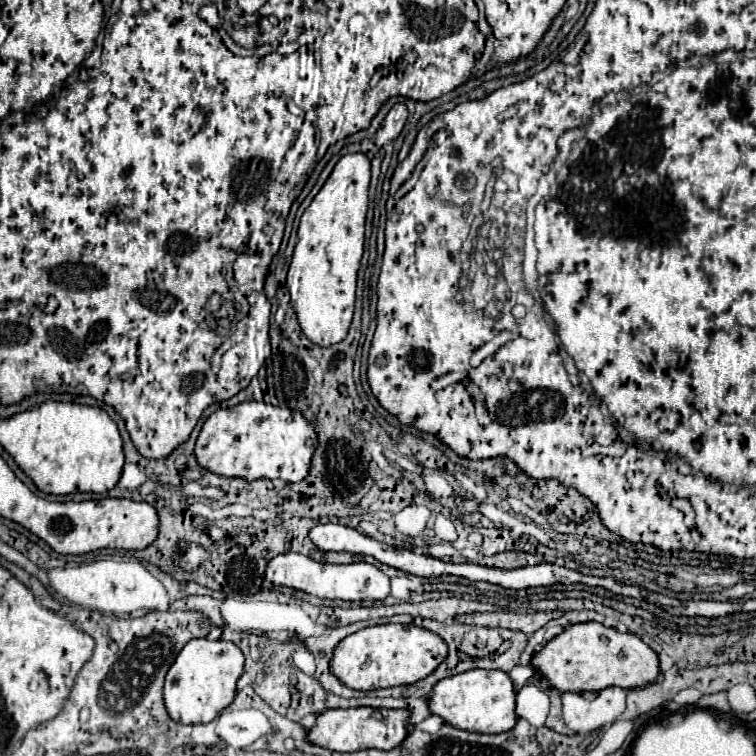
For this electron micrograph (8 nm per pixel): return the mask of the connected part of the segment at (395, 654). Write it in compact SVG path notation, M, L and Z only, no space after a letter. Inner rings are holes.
M374 625L344 637L330 659L330 671L346 687L358 691L372 691L380 687L412 685L430 675L446 659L446 643L436 633L416 625Z

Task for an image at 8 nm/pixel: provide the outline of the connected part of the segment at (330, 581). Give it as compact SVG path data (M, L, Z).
M280 553L266 567L266 579L272 585L292 587L316 595L320 599L342 599L342 601L384 601L390 595L390 579L370 563L350 565L328 565L318 563L300 553Z

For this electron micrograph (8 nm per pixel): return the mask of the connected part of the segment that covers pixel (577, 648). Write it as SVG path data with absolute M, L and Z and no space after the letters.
M578 623L550 639L538 653L532 655L530 665L558 691L602 691L606 687L644 687L660 675L658 655L632 633L620 633L602 623Z

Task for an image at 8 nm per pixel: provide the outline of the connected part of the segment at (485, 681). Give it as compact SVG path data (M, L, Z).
M470 669L452 677L438 681L428 697L430 713L444 719L444 723L454 725L464 731L474 733L504 733L516 725L516 691L512 679L502 671Z

